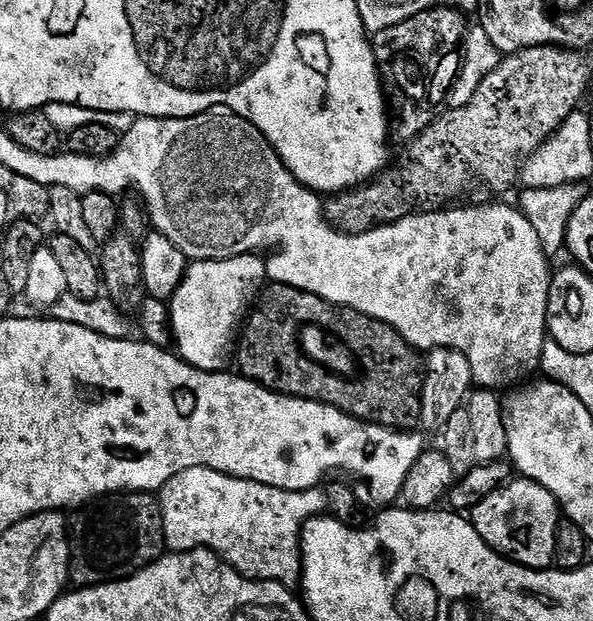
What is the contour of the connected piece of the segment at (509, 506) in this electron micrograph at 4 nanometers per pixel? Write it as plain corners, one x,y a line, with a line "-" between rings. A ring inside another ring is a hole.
525,477
511,478
509,483
497,487
491,495
484,497
484,501
475,505
472,522
483,541
511,563
534,571
545,571
553,564
560,508
554,495
539,483

